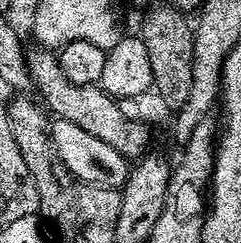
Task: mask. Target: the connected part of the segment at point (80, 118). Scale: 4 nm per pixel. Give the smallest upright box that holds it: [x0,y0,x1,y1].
[26,47,150,159]

